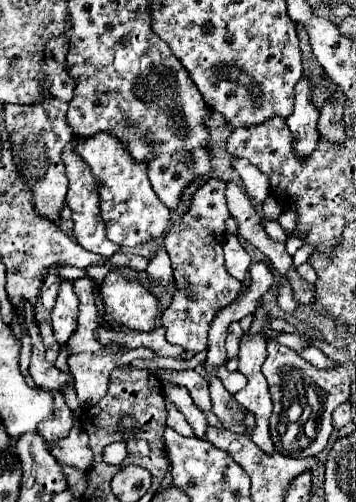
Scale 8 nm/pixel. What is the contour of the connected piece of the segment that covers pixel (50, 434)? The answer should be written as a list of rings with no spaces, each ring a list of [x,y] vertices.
[[[50,390],[50,394],[54,398],[54,416],[48,422],[40,424],[40,434],[46,438],[46,444],[62,440],[64,434],[68,434],[74,426],[72,410],[66,406],[64,396],[58,390]]]

